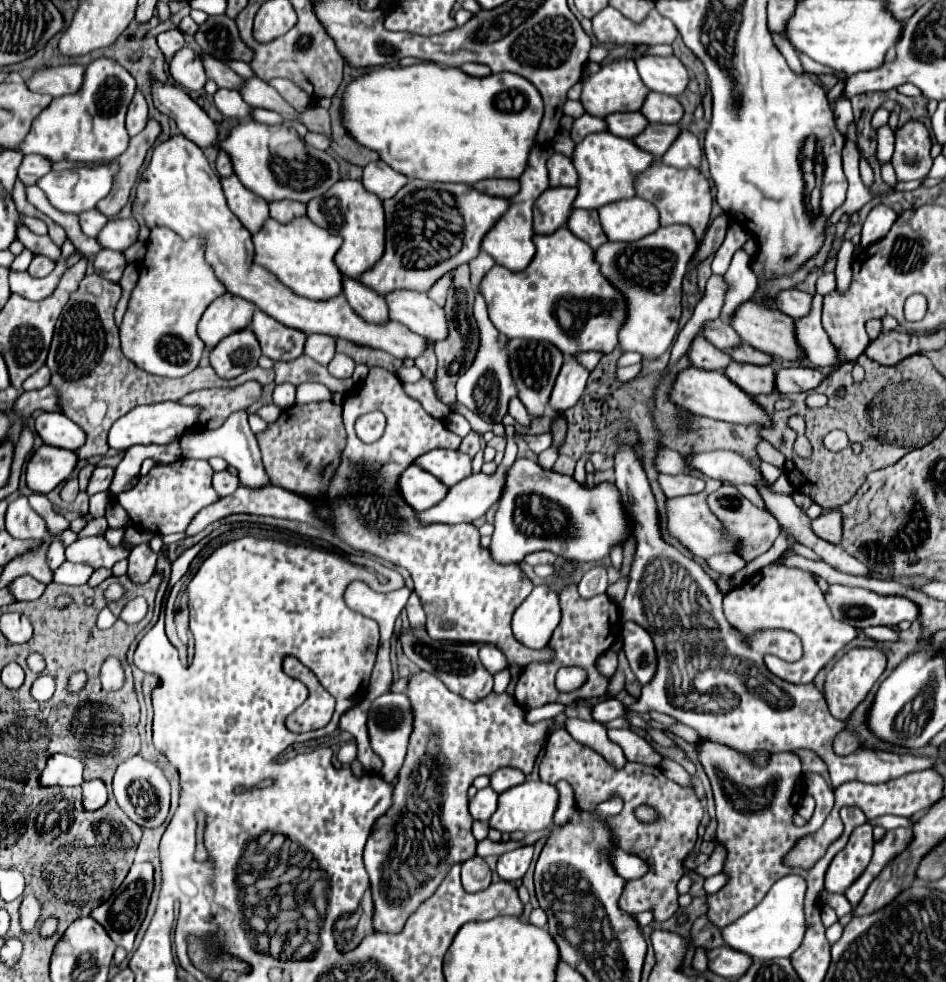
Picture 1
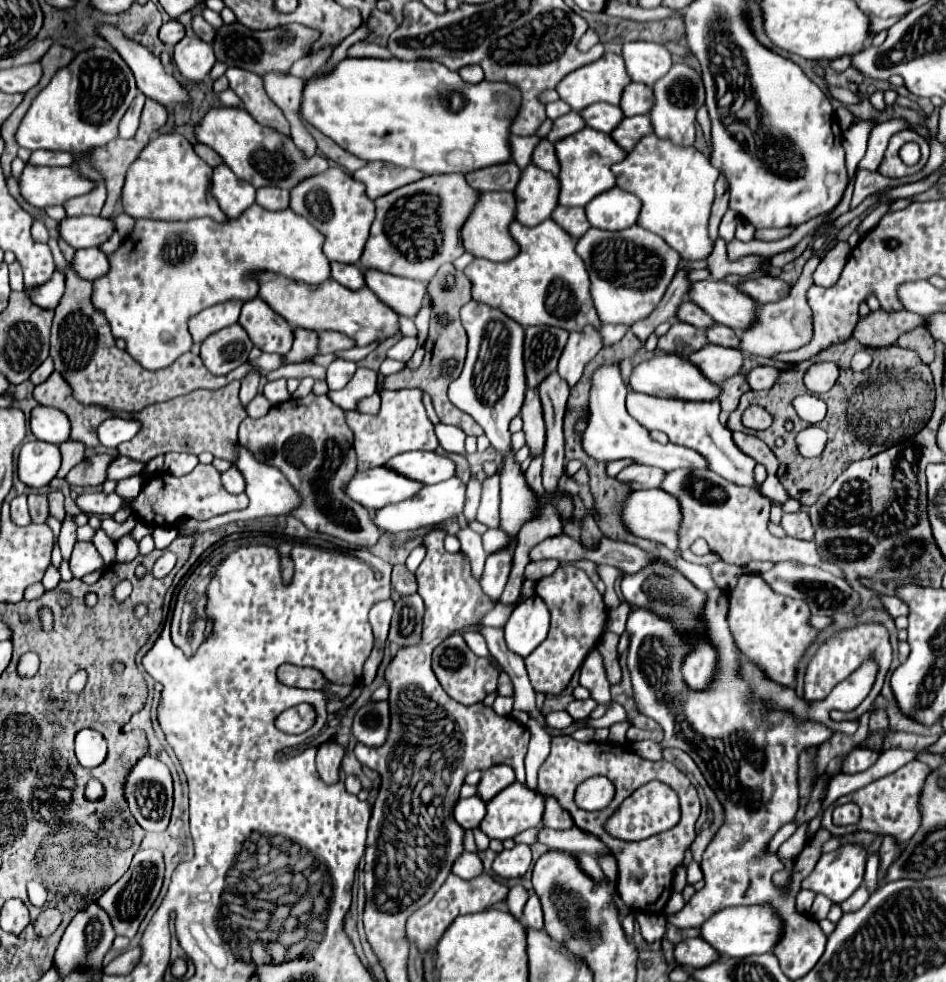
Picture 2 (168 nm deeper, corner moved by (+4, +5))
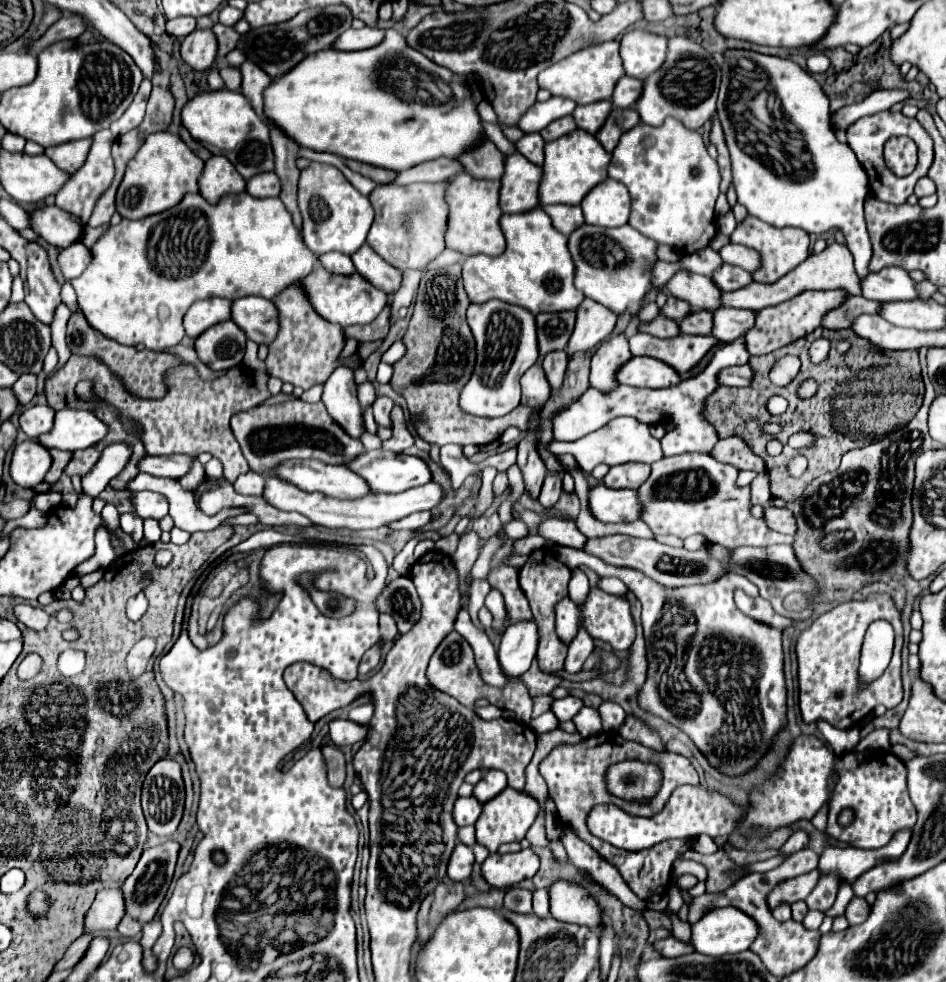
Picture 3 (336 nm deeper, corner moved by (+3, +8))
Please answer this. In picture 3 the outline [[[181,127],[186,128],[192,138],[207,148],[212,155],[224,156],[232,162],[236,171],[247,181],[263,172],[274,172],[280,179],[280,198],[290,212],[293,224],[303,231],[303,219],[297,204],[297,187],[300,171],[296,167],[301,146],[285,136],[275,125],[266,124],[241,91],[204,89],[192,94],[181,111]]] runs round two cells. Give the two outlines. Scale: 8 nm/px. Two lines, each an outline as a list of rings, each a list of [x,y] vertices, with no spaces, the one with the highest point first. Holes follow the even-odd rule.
[[[226,87],[220,90],[204,89],[201,93],[192,94],[181,112],[181,127],[186,128],[192,138],[212,155],[224,156],[232,162],[236,171],[247,181],[252,176],[274,171],[269,124],[256,114],[241,91],[228,90]]]
[[[269,125],[270,139],[274,151],[274,173],[280,179],[280,198],[286,210],[290,212],[293,224],[299,231],[303,231],[303,219],[297,204],[297,187],[300,171],[296,167],[297,155],[301,146],[292,141],[291,137],[285,136],[275,125]]]

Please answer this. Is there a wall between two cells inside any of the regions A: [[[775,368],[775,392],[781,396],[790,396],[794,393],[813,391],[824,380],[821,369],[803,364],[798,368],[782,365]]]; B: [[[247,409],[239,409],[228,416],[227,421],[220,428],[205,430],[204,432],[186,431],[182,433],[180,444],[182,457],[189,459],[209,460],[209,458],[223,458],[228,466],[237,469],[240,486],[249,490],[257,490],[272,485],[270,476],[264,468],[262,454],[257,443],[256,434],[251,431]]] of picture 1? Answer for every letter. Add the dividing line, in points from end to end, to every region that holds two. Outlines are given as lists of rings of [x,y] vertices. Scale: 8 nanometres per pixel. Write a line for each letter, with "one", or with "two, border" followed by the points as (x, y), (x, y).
A: one
B: one

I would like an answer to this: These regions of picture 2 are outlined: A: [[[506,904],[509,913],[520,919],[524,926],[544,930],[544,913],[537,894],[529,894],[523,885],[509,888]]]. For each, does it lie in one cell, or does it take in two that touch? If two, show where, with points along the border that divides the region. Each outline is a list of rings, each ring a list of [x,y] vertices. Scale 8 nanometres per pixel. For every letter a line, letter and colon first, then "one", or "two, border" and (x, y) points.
A: two, border (530, 894), (522, 908), (520, 918)

